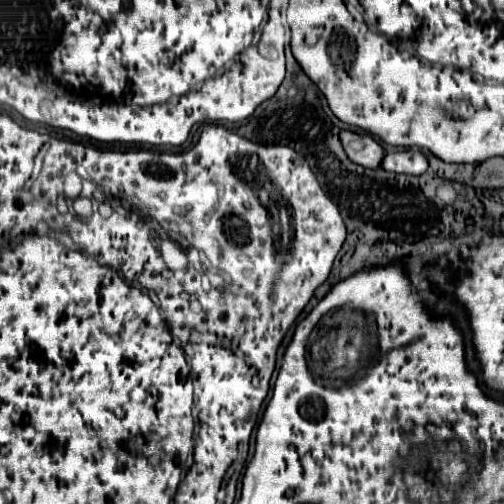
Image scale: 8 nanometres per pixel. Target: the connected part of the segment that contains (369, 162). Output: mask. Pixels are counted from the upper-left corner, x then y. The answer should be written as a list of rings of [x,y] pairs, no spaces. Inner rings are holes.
[[[342,130],[340,132],[340,142],[342,148],[346,150],[346,156],[366,168],[378,168],[380,160],[384,156],[382,146],[368,134],[358,134],[352,130]]]

